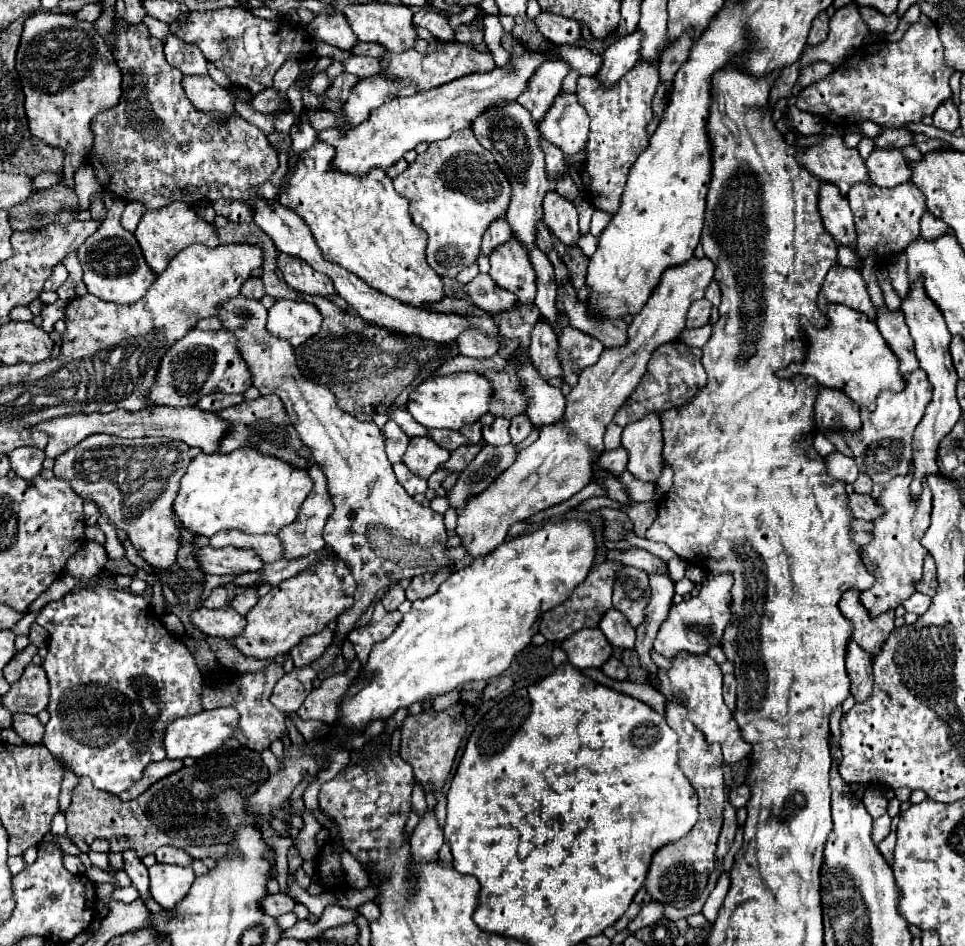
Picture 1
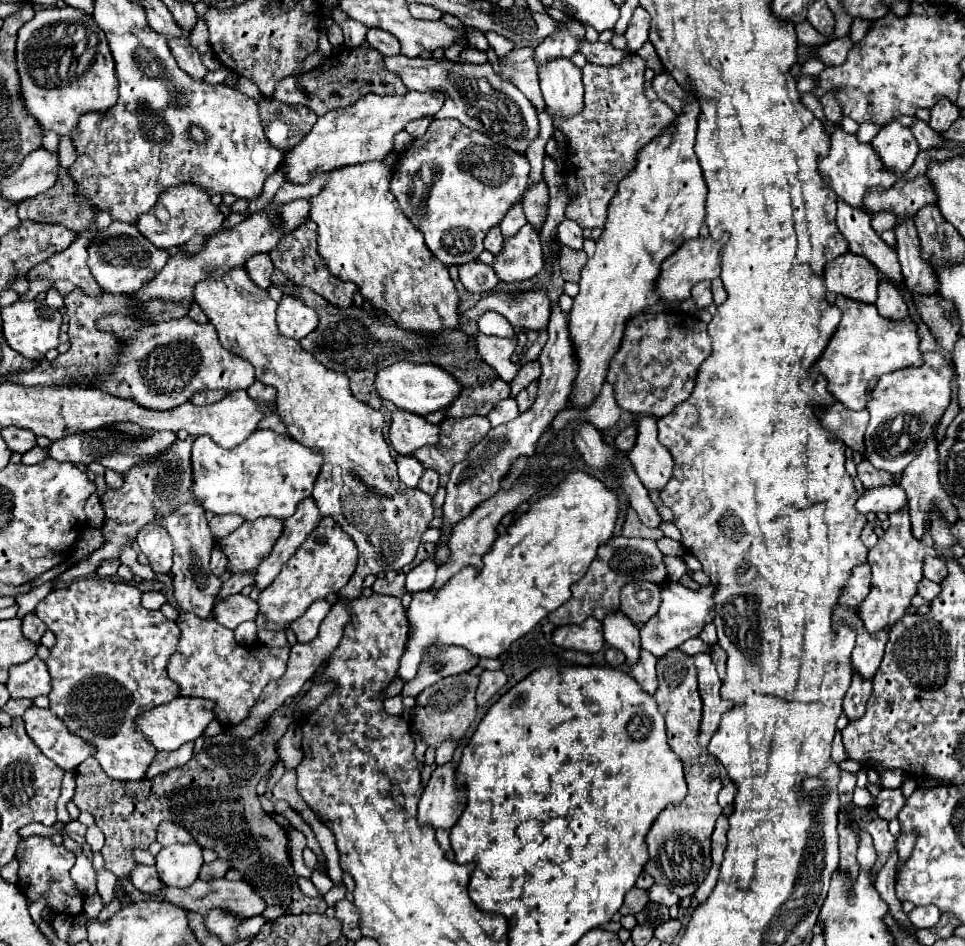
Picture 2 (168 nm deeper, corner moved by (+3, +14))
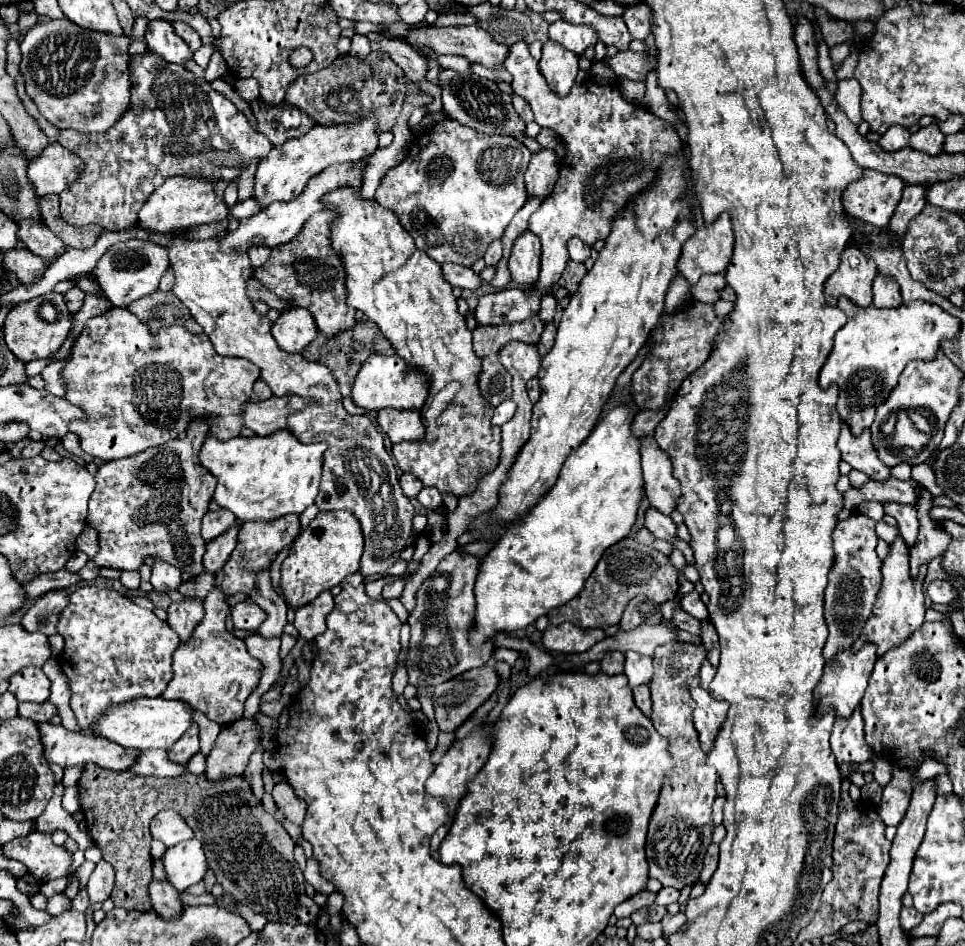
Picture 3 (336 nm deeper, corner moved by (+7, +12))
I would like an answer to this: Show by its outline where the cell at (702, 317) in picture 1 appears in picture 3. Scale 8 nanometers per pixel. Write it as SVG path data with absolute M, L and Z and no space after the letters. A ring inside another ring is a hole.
M703 274L699 282L691 288L691 294L695 300L713 304L719 300L719 292L725 288L725 276L723 274Z

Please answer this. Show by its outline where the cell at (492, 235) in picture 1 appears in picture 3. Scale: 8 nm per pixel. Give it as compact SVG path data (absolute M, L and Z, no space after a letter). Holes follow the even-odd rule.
M493 240L485 252L485 262L489 266L495 266L501 260L501 240Z

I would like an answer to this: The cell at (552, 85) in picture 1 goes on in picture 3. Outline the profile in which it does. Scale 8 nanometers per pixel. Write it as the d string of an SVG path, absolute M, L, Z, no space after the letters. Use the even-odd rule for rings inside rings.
M557 20L549 26L549 40L561 44L563 48L583 54L587 46L597 44L597 34L593 34L591 26L573 26L565 20Z

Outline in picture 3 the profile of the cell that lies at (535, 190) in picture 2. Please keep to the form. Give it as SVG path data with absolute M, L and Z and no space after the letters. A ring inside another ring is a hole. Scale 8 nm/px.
M543 148L539 154L531 158L529 168L525 172L525 188L529 198L545 200L551 194L557 178L559 178L557 156L553 150Z

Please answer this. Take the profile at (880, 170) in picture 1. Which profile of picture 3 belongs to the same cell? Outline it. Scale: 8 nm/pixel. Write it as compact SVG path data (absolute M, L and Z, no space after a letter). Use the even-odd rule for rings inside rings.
M891 126L881 138L879 138L879 146L885 150L885 152L897 152L905 146L909 146L909 130L905 126Z

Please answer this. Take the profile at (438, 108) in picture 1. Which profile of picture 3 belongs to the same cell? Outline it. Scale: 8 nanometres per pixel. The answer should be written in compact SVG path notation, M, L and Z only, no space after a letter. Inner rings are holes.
M371 110L357 122L343 122L343 124L315 124L307 134L301 138L291 138L279 150L273 148L269 158L259 162L255 174L255 192L253 196L263 204L269 206L275 200L291 202L295 200L307 186L307 182L323 172L327 166L337 162L357 162L361 158L371 156L377 150L379 140L379 122L377 112Z

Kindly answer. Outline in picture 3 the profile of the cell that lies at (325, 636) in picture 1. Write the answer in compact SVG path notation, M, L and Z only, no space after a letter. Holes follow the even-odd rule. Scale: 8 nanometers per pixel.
M329 592L321 594L321 598L315 598L313 602L309 602L309 606L301 606L301 610L295 612L295 622L293 622L293 626L299 632L299 638L313 642L315 636L325 632L325 620L331 610L333 610L333 606L331 606Z

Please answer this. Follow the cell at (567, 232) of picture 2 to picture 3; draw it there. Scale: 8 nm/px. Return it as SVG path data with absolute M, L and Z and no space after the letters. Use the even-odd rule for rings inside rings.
M571 238L569 244L567 244L567 248L569 248L569 256L571 256L575 262L585 262L585 260L589 258L589 254L591 254L591 246L585 244L585 242L579 240L579 238Z

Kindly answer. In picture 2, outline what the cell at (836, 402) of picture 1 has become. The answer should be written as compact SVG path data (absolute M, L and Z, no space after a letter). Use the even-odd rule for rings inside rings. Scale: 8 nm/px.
M835 402L829 408L823 408L817 412L821 418L821 424L825 424L825 428L835 436L835 440L841 440L845 446L849 446L851 450L859 452L861 456L865 456L865 428L869 424L869 412L853 412L849 408L845 408L843 404Z

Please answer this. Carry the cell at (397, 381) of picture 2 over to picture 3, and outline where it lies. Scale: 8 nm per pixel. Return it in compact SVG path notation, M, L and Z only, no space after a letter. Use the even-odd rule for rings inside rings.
M373 356L359 370L353 384L353 402L365 410L401 408L401 410L421 410L429 396L429 374L415 370L401 356Z

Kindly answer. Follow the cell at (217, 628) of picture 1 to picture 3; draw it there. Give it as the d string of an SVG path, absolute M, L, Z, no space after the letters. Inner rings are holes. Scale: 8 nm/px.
M247 600L231 608L231 620L237 630L257 630L257 626L265 620L265 612L255 602Z

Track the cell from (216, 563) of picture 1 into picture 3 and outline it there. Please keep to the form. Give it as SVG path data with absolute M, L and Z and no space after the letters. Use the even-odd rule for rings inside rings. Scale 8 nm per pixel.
M285 516L277 518L273 522L243 522L239 528L239 540L235 550L231 552L231 558L227 564L215 574L215 586L225 590L227 596L233 596L237 592L249 594L255 588L255 572L269 568L273 558L283 550L289 542L293 542L299 534L299 516Z

